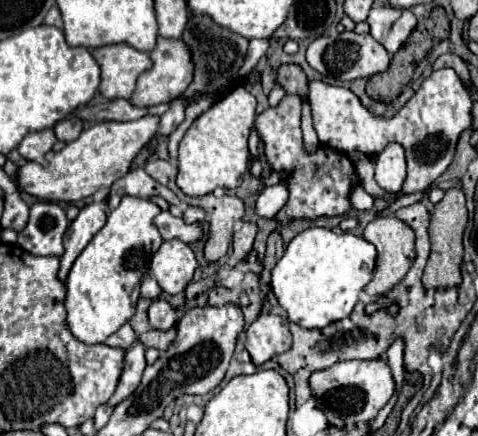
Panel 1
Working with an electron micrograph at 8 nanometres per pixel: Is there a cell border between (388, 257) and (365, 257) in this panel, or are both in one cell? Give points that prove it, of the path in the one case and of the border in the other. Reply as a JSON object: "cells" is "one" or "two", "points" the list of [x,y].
{"cells":"two","points":[[362,236],[367,242],[373,244],[378,252],[374,278],[365,286],[363,294]]}

